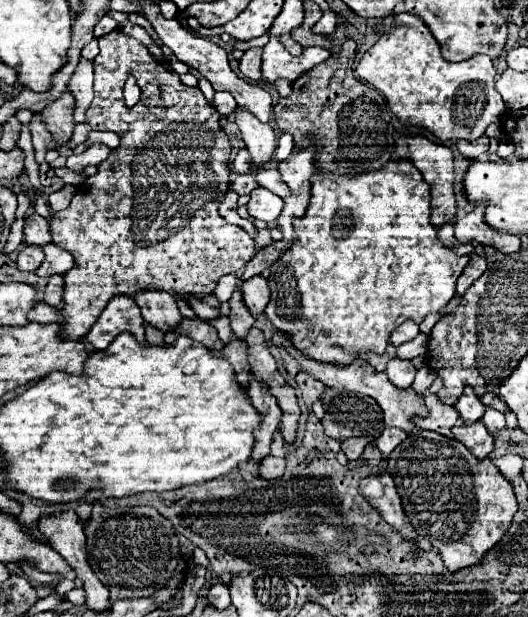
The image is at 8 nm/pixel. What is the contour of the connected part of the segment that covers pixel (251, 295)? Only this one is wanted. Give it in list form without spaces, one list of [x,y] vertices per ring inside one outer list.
[[[259,274],[259,276],[253,276],[253,278],[245,280],[241,284],[241,292],[243,292],[243,300],[245,300],[245,306],[249,308],[249,312],[253,316],[259,316],[265,310],[267,302],[269,302],[267,278],[263,278]]]

